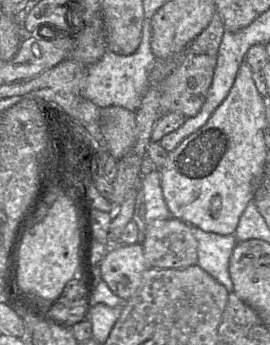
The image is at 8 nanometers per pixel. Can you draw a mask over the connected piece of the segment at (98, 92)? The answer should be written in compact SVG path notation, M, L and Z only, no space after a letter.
M144 19L140 45L133 54L119 55L107 50L97 63L88 66L82 82L81 95L84 98L100 108L119 106L136 113L150 88L149 73L156 60L150 45L150 20Z

